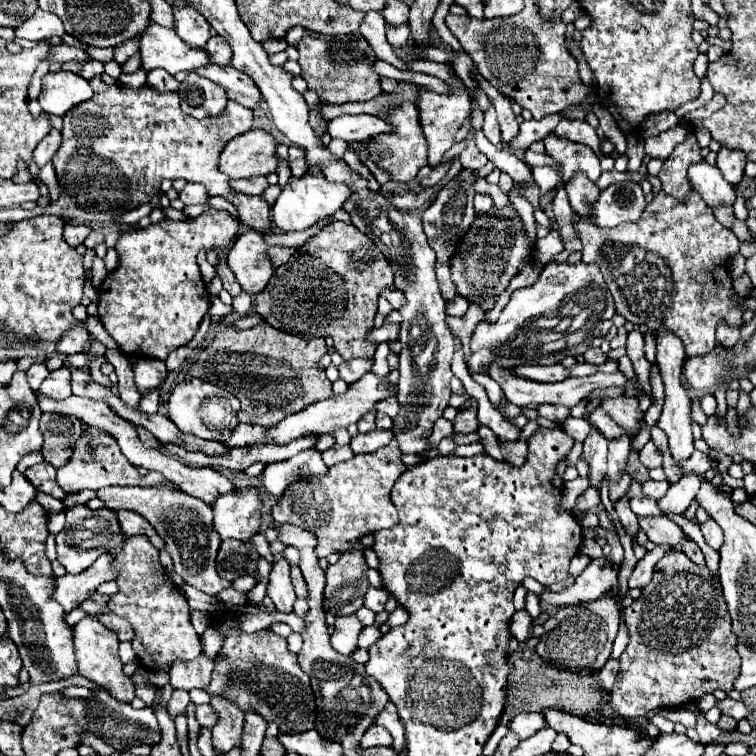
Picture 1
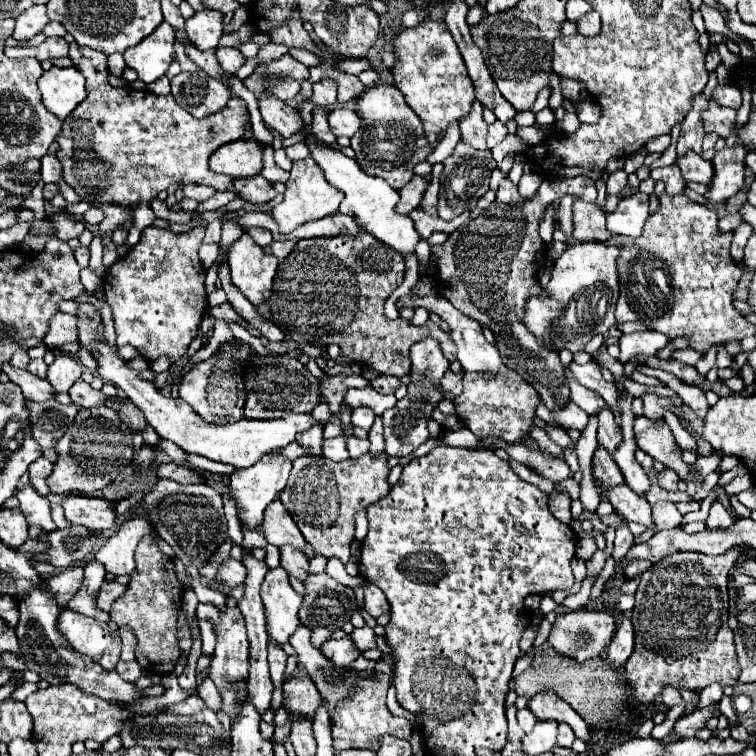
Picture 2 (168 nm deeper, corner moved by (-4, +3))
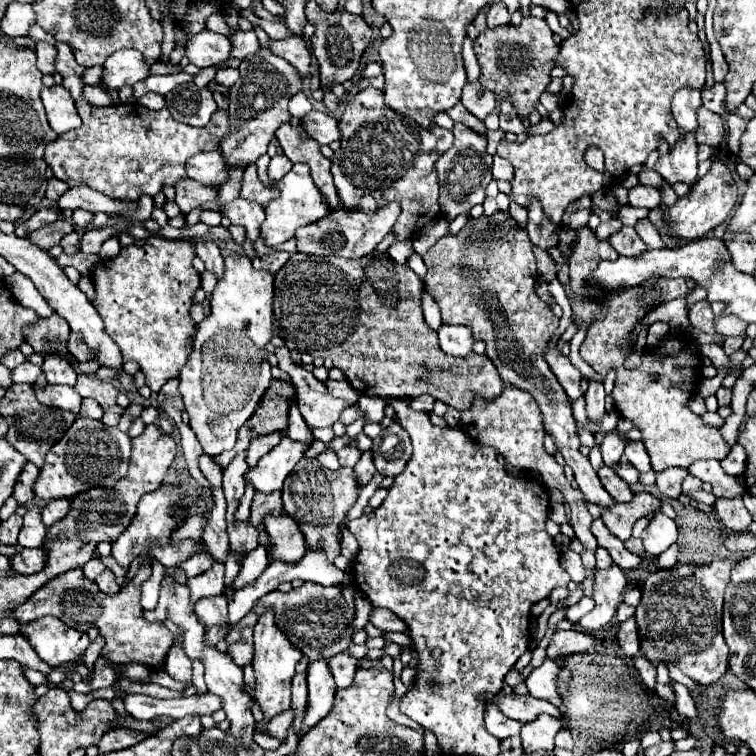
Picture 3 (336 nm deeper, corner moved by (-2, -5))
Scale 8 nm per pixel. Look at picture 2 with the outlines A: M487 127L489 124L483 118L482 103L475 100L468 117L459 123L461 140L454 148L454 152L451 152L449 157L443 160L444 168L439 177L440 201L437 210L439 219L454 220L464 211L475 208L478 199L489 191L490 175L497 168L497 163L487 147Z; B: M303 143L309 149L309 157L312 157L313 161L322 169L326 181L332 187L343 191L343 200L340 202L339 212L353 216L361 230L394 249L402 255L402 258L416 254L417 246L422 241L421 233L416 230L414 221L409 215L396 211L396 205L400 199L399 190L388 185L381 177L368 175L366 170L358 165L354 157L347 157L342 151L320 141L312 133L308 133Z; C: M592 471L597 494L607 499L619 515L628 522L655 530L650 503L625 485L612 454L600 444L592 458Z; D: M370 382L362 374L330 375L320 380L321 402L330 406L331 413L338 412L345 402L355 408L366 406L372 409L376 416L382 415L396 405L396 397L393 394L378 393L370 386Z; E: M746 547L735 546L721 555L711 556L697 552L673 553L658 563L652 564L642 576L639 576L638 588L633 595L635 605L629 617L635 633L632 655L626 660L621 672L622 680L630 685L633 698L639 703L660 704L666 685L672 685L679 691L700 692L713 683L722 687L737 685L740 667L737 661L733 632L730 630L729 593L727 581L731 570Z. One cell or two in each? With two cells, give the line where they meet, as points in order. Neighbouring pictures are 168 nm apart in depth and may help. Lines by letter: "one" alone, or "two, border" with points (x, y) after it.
A: two, border (460, 140), (474, 148), (488, 150)
B: one
C: two, border (623, 483), (612, 486), (604, 496)
D: two, border (369, 385), (352, 387), (343, 396), (343, 401)
E: one

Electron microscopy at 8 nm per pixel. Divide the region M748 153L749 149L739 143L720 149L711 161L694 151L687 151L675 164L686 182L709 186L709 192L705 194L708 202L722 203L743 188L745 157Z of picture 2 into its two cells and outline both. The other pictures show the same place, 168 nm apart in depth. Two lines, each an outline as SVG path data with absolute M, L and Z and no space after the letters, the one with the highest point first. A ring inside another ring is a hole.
M739 143L734 147L724 147L711 160L714 167L714 179L705 194L708 202L727 202L743 188L745 178L745 157L749 149Z
M687 151L687 154L678 158L675 164L681 170L681 175L686 182L710 186L714 179L712 161L707 161L694 151Z

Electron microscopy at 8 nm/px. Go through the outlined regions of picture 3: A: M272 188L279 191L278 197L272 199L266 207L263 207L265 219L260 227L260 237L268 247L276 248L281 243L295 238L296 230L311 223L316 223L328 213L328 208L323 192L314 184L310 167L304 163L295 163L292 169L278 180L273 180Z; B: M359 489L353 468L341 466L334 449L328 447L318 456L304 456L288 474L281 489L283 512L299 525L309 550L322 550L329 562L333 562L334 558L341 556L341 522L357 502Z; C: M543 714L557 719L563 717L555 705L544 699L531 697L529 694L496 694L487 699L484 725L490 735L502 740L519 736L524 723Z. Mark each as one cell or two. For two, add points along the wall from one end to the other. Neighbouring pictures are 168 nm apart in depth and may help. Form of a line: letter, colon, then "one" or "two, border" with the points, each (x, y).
A: one
B: two, border (314, 458), (322, 466), (329, 469), (336, 469), (341, 466)
C: two, border (487, 704), (493, 704), (501, 713), (523, 723)

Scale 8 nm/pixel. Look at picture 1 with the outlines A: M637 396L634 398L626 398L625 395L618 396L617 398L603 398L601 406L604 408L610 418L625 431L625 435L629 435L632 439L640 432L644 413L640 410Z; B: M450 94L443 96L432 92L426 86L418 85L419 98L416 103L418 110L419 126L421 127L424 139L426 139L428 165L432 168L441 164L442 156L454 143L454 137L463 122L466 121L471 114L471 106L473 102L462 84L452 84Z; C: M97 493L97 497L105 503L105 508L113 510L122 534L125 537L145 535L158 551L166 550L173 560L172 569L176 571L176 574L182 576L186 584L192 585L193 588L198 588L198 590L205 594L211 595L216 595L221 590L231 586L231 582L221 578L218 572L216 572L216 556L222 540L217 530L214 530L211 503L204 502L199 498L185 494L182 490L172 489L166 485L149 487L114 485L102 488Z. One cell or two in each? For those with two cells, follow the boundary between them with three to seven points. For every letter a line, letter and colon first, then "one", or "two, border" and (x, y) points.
A: one
B: one
C: two, border (113, 510), (125, 508), (139, 513), (152, 526), (154, 532), (162, 540), (164, 548)

